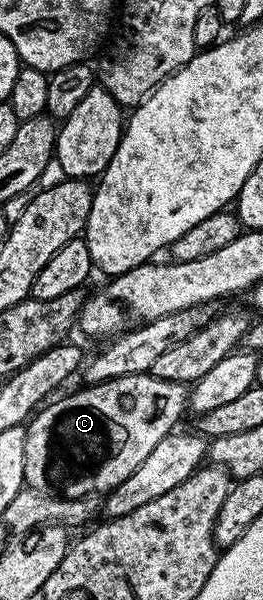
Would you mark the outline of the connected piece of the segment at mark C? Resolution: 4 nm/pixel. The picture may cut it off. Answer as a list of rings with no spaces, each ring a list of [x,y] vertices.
[[[152,373],[128,375],[127,377],[112,379],[106,383],[85,385],[82,388],[82,391],[73,391],[70,395],[63,396],[62,399],[54,398],[52,401],[46,402],[28,420],[25,427],[25,487],[28,490],[38,491],[44,495],[58,495],[60,499],[84,499],[87,495],[101,497],[114,491],[120,483],[127,481],[127,477],[131,477],[131,473],[135,473],[135,469],[139,469],[139,465],[143,465],[143,461],[151,454],[151,449],[155,449],[155,445],[159,445],[159,441],[163,441],[166,435],[176,428],[173,426],[180,421],[181,414],[186,414],[189,406],[190,388],[186,384],[168,383],[162,379],[157,379]]]

